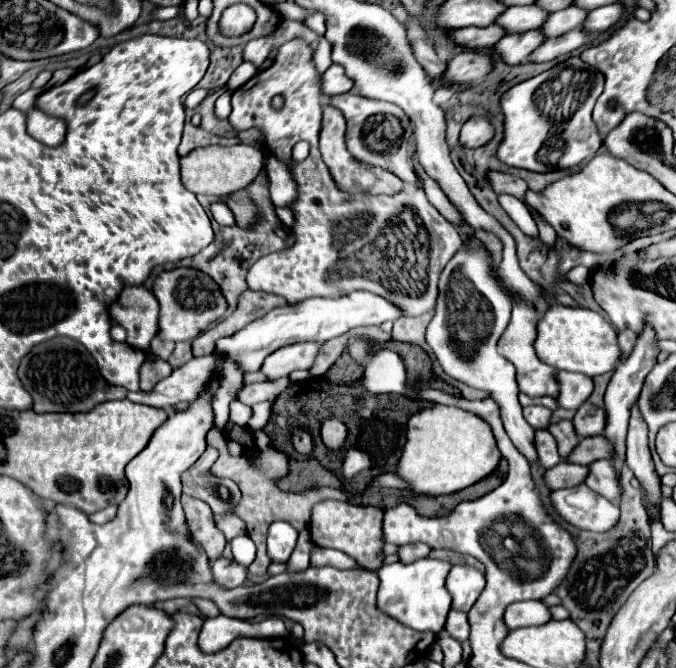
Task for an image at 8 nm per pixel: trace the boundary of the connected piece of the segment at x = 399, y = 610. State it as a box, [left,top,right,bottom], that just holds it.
[377,559,452,633]

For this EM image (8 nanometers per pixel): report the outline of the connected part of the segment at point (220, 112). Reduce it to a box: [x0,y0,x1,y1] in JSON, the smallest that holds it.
[216,91,230,119]

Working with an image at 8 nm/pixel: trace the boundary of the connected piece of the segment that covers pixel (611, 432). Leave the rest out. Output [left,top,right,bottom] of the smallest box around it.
[604,325,660,471]

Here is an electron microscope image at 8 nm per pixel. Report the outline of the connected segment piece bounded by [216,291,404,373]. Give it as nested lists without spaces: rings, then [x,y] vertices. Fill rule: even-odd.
[[[352,291],[340,299],[308,299],[296,305],[286,305],[270,311],[262,319],[246,325],[242,331],[238,331],[232,337],[224,337],[216,341],[216,351],[226,353],[240,353],[240,361],[244,361],[244,369],[248,373],[258,371],[264,359],[274,353],[280,347],[302,343],[302,341],[314,341],[324,343],[334,337],[340,337],[348,333],[354,327],[370,327],[370,325],[382,325],[384,321],[396,321],[404,313],[394,303],[386,301],[384,297],[370,293],[370,291]]]

